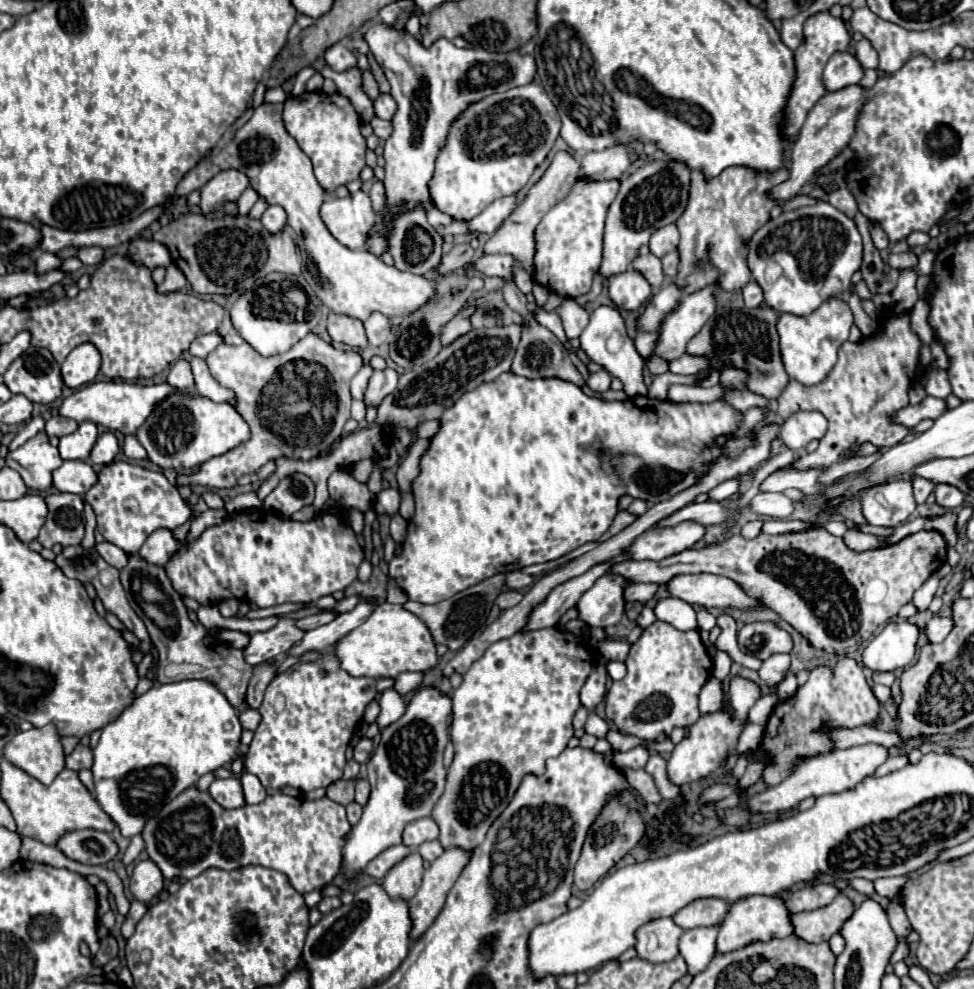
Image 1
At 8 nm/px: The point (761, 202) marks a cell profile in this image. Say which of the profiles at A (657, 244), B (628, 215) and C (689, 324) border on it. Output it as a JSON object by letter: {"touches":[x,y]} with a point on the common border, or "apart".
{"A":{"touches":[679,235]},"B":{"touches":[687,198]},"C":{"touches":[702,288]}}

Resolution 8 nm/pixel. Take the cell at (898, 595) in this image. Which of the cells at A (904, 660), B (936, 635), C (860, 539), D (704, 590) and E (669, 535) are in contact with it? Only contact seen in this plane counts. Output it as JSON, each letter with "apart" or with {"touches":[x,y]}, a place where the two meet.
{"A":{"touches":[878,631]},"B":"apart","C":{"touches":[860,551]},"D":{"touches":[724,576]},"E":{"touches":[663,558]}}

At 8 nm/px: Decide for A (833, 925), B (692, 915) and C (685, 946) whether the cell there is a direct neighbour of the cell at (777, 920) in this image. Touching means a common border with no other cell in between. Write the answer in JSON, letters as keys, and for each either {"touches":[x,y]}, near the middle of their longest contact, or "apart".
{"A":{"touches":[791,924]},"B":{"touches":[725,916]},"C":{"touches":[716,939]}}

